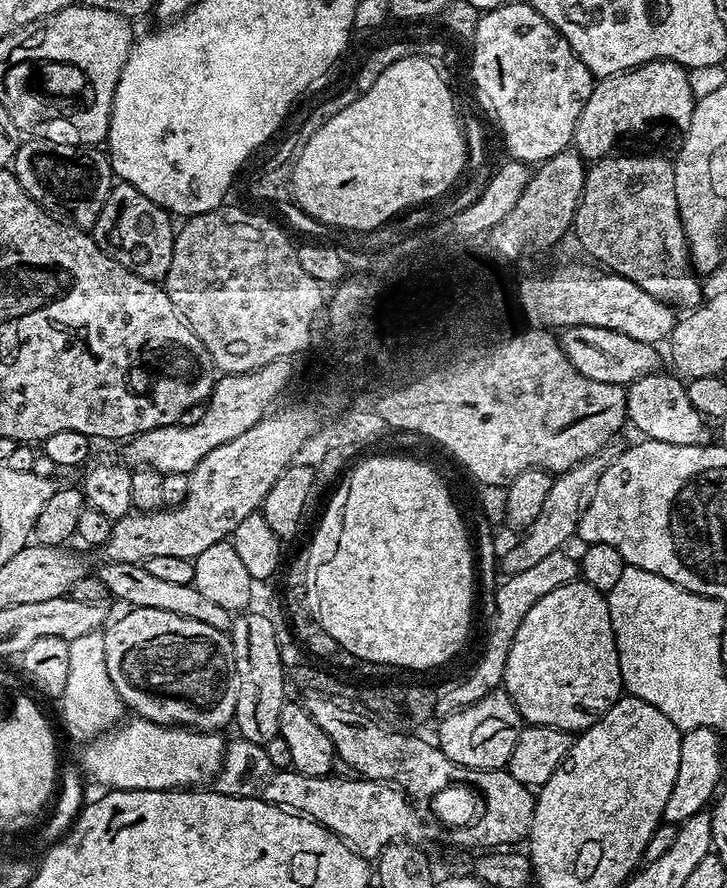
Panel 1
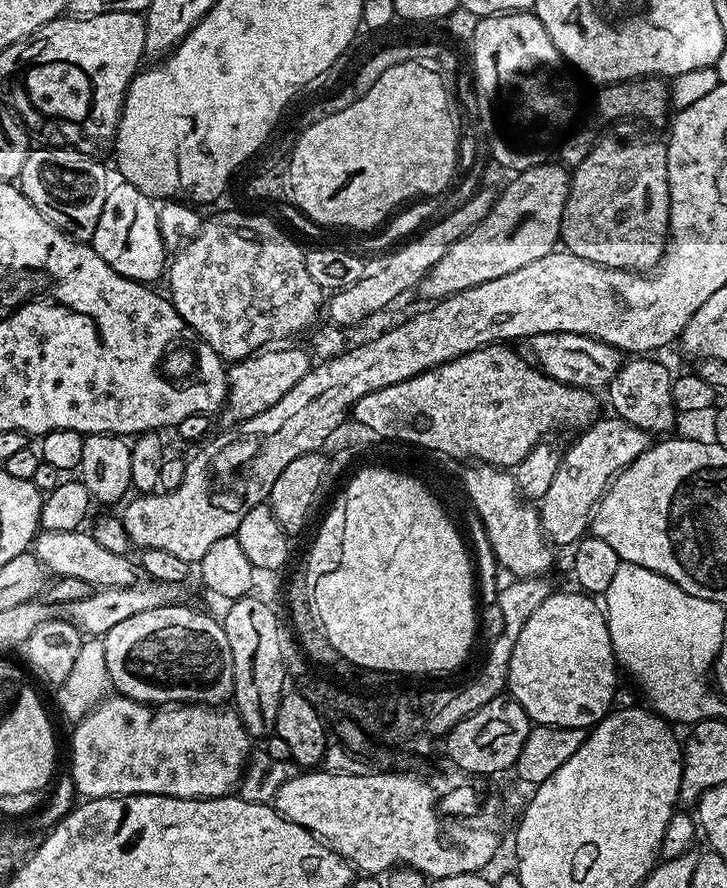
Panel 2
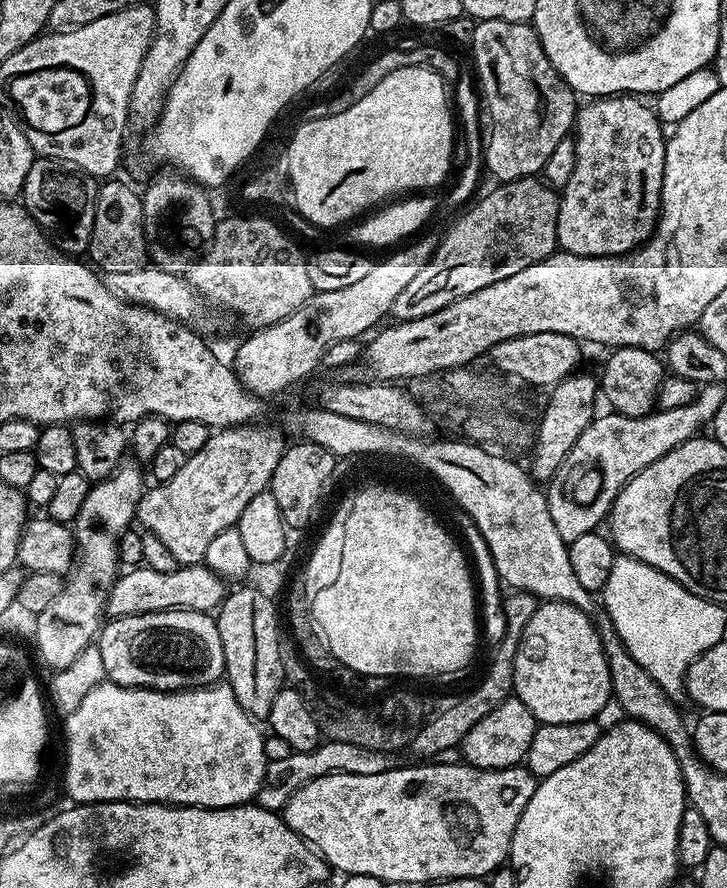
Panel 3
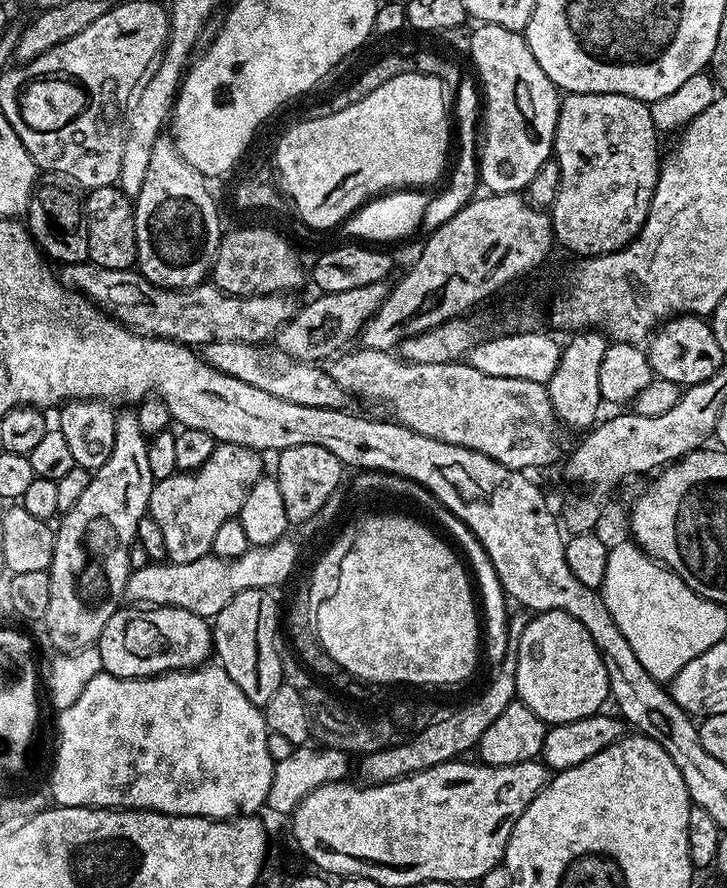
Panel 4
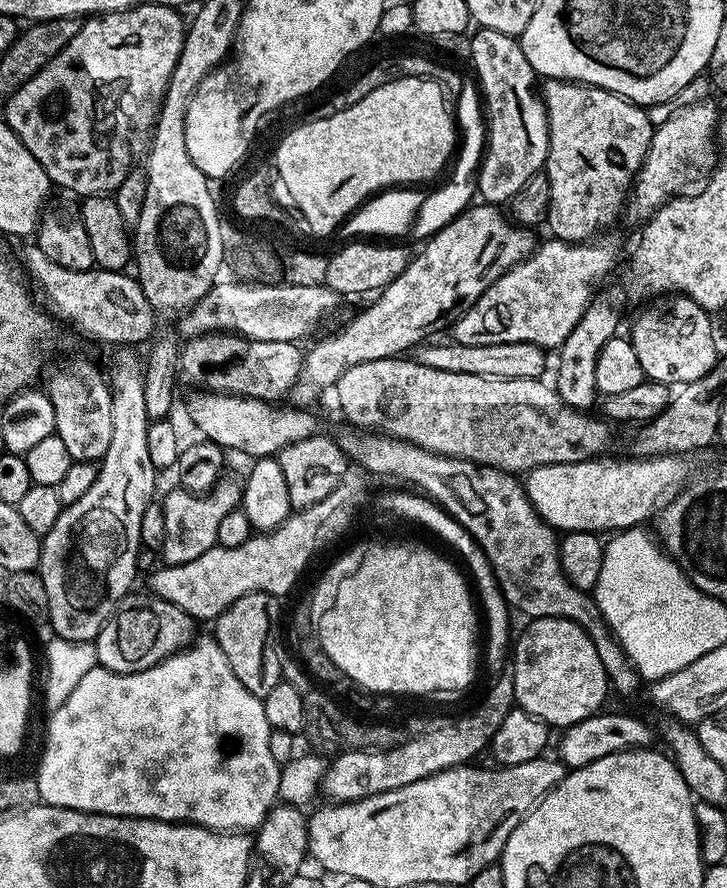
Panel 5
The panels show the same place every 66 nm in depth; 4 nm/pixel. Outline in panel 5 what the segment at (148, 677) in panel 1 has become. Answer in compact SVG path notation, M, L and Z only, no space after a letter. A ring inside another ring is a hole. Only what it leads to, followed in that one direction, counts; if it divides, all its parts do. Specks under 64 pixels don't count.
M151 594L134 595L125 596L96 636L96 658L101 668L112 672L141 672L182 651L194 639L194 621L178 606Z

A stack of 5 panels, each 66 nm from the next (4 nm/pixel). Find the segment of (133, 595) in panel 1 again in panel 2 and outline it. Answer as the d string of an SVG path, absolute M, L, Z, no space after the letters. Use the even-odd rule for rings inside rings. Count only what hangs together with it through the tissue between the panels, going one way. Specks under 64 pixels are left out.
M41 531L34 541L34 554L53 577L80 578L102 588L129 588L141 583L140 565L135 559L122 554L110 554L110 550L94 542L91 531L45 532Z

